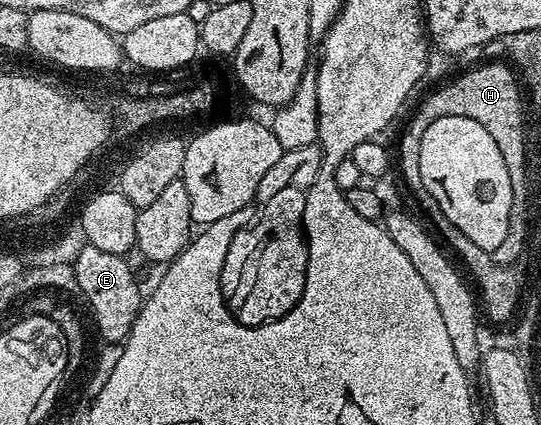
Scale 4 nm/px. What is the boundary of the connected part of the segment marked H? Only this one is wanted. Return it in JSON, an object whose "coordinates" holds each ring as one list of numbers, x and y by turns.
{"coordinates":[[490,60,483,66,474,66,471,70,463,72,459,78,443,84,439,90,434,90,418,106,418,111,410,118,402,139,398,142,396,150,396,166,402,169,402,178,406,186,416,192,422,190,420,180,420,140,424,140,424,132,428,132,428,124,432,120,440,120,440,116,468,116,468,120,476,120,488,131,488,136,497,139,505,155,510,175,513,175,514,193,516,197,516,210,513,213,513,229,507,238,506,245,499,251,503,260,514,257,518,252,517,246,521,241,523,227,523,175,522,175,522,138,521,122,519,122,518,93,515,93,515,84,511,81,510,74,502,69,496,60]]}

